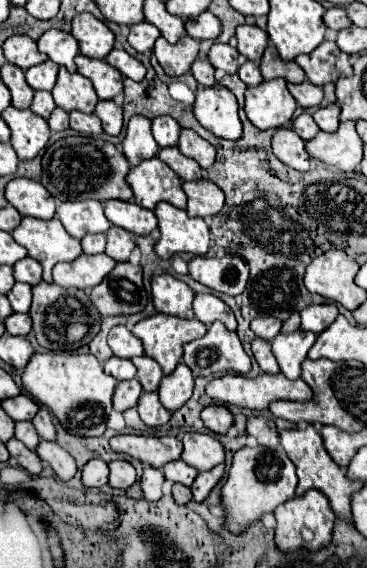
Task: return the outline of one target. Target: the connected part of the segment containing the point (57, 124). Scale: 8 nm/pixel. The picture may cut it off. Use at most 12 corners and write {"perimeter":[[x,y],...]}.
{"perimeter":[[54,108],[48,118],[52,132],[68,128],[68,112],[62,108]]}

